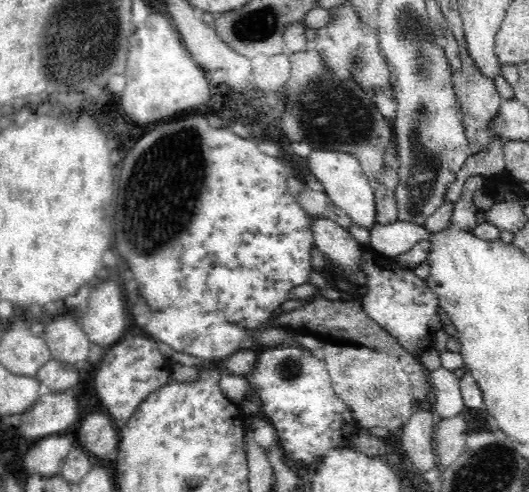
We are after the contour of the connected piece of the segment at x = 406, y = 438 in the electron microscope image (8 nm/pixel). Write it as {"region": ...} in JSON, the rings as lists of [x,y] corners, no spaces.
{"region":[[[418,407],[410,421],[402,427],[402,451],[406,453],[406,457],[410,457],[410,463],[424,473],[438,467],[438,459],[434,455],[436,425],[438,421],[434,419],[434,413],[430,409]]]}

